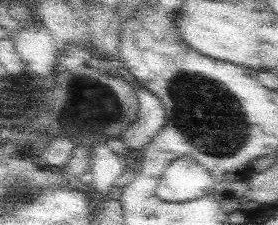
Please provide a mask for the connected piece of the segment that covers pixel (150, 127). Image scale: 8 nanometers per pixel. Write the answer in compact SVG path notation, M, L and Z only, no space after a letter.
M134 84L135 95L139 102L139 117L120 134L131 152L141 152L147 143L163 129L166 111L161 100L149 89Z

